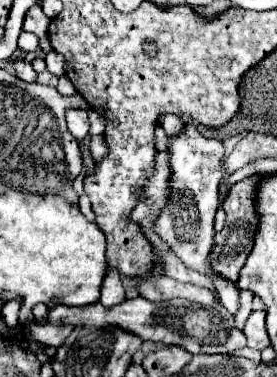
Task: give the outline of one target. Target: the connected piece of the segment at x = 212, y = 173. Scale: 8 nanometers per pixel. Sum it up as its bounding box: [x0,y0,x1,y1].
[156,121,238,311]

